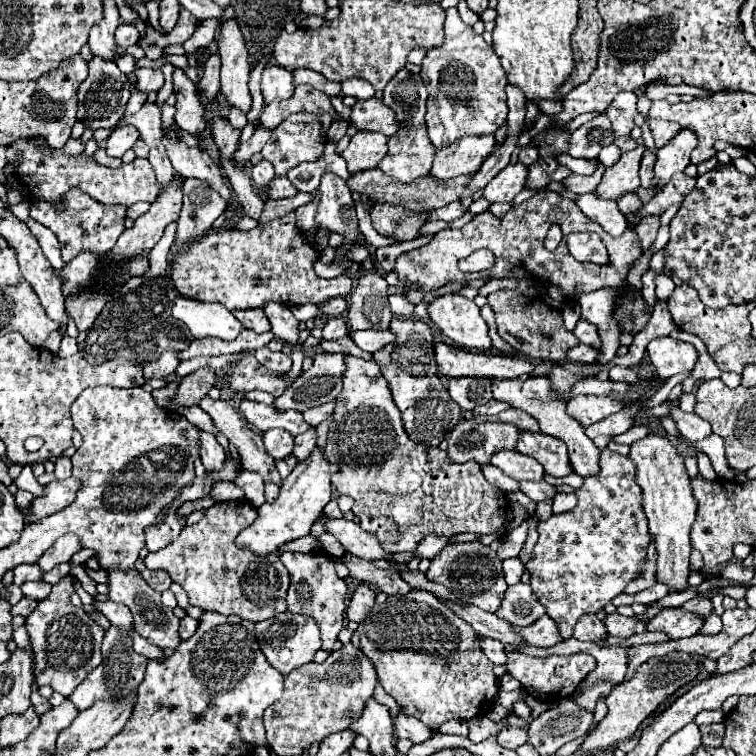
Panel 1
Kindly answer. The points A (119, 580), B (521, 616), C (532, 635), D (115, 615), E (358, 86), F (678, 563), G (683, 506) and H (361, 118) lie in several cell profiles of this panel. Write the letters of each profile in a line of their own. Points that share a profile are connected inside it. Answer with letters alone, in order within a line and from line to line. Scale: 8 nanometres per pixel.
A
B
C
D
E
F G
H

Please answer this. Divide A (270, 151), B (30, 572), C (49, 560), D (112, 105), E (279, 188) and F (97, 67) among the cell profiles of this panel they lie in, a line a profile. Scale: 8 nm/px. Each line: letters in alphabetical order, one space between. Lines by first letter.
A
B
C
D F
E

